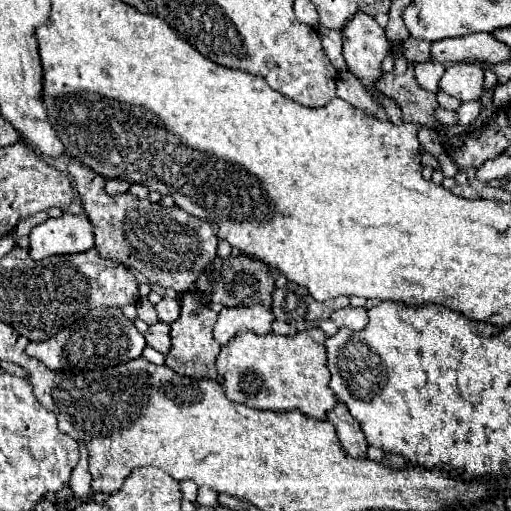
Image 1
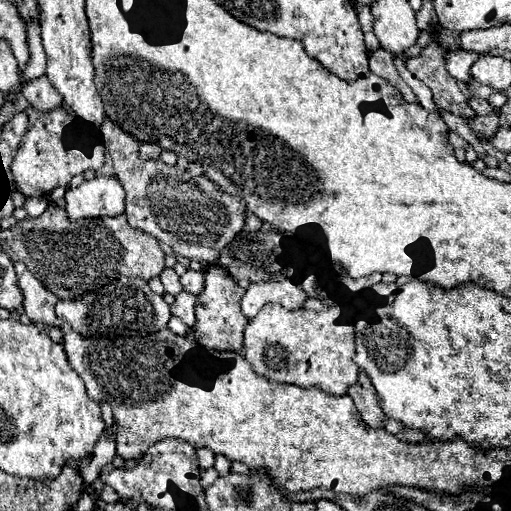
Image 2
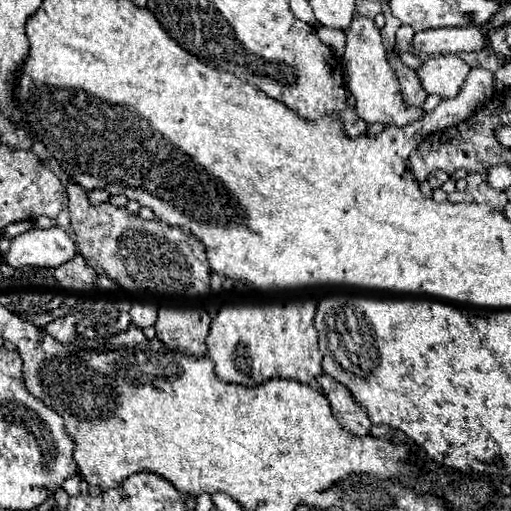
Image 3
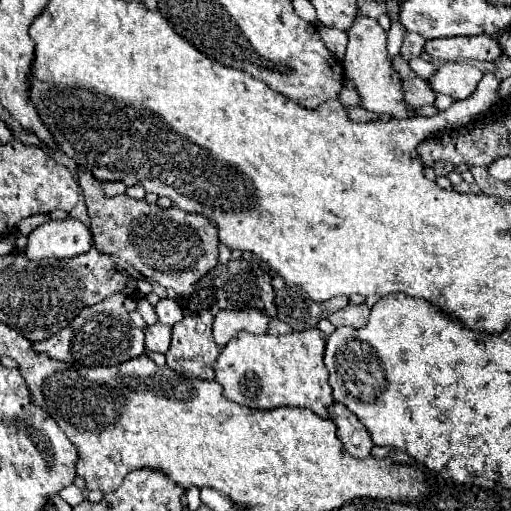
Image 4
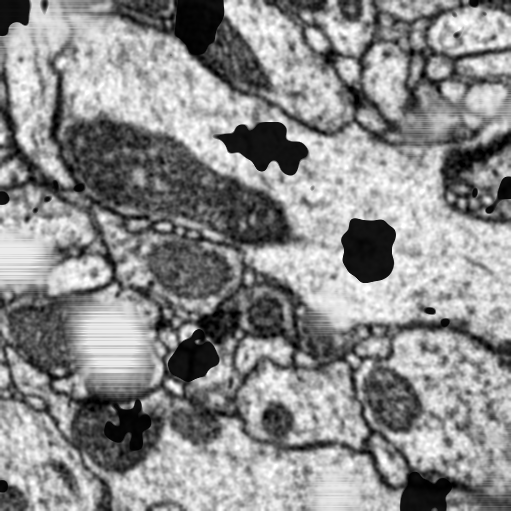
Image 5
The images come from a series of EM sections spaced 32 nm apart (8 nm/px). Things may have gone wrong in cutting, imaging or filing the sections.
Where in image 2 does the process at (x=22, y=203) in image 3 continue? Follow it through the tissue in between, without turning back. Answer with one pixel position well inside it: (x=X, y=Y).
(x=54, y=151)

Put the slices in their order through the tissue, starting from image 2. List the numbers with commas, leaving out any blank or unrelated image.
2, 1, 5, 4, 3

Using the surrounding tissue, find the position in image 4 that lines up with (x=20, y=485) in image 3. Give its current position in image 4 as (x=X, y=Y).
(x=23, y=495)

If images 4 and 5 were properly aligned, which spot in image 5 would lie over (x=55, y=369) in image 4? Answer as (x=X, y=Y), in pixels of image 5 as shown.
(x=78, y=404)

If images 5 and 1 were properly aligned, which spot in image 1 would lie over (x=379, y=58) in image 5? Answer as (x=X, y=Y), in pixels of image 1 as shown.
(x=361, y=33)

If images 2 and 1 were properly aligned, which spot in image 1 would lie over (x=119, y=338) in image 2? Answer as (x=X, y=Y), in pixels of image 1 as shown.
(x=91, y=373)

